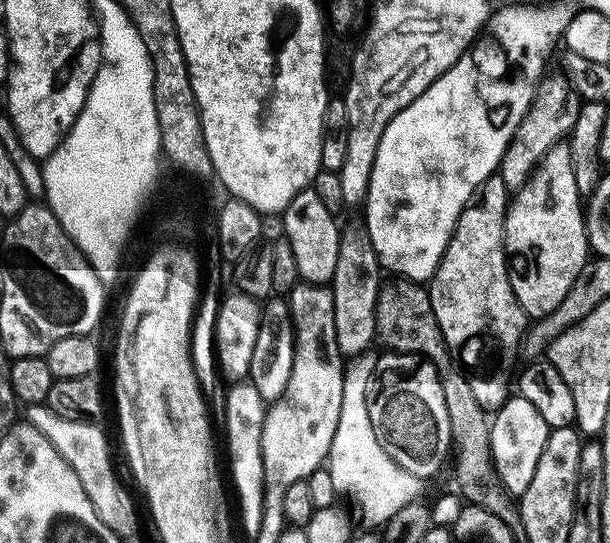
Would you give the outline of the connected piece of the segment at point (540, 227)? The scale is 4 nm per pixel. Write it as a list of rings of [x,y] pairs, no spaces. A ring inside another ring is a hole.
[[[559,143],[548,150],[525,185],[513,194],[507,208],[506,256],[510,270],[510,286],[527,318],[547,317],[552,311],[556,311],[556,307],[564,303],[564,295],[568,295],[572,283],[576,283],[576,275],[580,275],[580,271],[586,266],[588,242],[584,201],[578,198],[578,189],[580,182],[574,174],[574,159],[570,154],[569,144]]]

